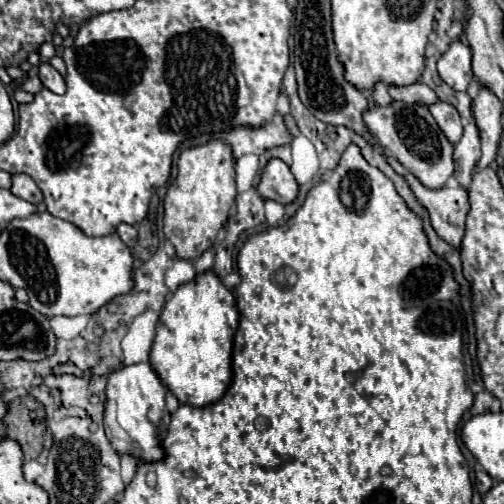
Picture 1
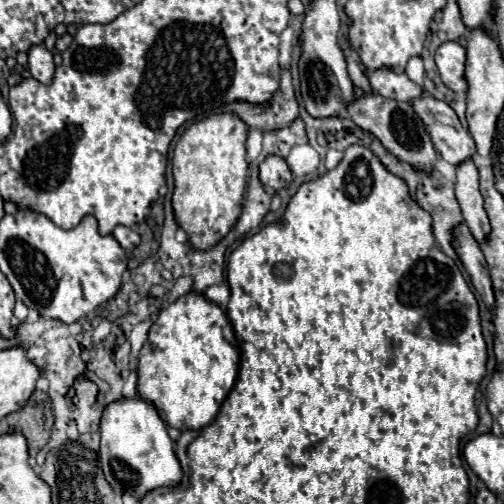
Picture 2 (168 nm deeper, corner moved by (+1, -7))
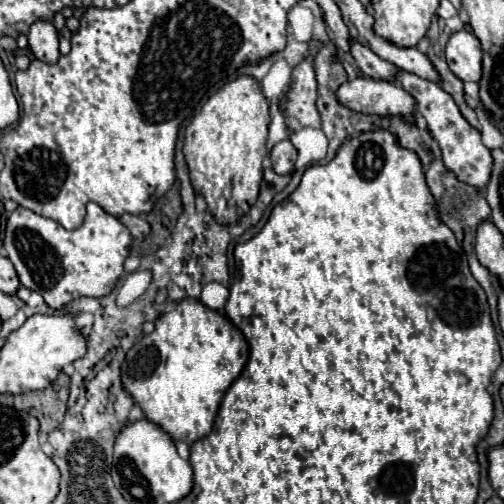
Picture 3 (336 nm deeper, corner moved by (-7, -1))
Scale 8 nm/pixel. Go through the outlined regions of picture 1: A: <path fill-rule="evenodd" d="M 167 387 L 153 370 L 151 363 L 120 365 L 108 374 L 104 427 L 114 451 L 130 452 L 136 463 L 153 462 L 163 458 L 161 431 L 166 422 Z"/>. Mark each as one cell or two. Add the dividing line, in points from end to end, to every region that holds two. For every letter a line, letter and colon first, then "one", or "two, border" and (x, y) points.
A: one

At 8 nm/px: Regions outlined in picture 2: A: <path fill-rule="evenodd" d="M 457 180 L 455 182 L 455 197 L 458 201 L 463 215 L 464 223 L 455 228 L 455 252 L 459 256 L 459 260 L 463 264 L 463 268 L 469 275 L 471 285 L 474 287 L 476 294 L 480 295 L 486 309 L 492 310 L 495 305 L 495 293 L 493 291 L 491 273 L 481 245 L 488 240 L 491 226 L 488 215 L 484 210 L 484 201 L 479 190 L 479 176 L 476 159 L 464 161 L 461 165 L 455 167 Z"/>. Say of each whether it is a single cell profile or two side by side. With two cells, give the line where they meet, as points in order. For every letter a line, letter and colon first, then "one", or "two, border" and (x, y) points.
A: two, border (465, 223), (471, 236), (480, 245)

